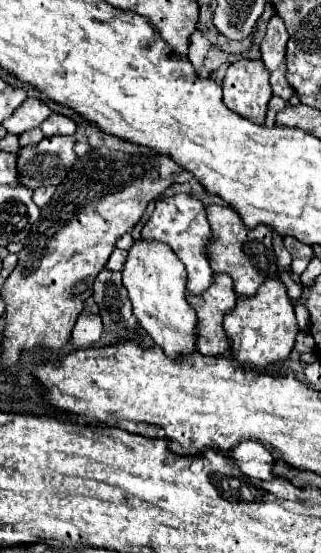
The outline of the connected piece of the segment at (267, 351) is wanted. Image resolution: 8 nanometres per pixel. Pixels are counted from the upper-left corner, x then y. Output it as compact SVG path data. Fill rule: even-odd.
M278 278L264 282L256 296L240 298L236 308L224 316L224 330L238 366L254 370L264 370L274 362L286 360L294 348L296 334L300 332L296 326L294 306L286 294L286 286Z

